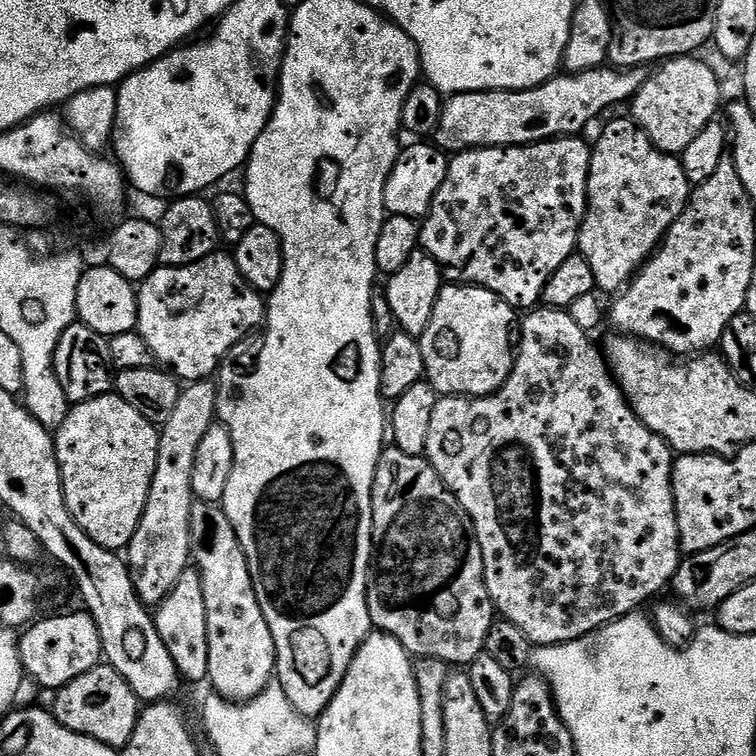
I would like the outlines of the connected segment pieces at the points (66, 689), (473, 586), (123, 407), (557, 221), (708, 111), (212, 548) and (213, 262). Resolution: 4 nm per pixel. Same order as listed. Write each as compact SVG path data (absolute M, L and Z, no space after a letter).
M107 662L86 670L86 674L78 674L74 682L59 688L55 696L50 711L59 724L66 726L66 730L74 730L117 750L123 750L130 742L130 734L134 734L134 726L142 711L142 702L134 690L130 690L126 678Z
M395 446L385 447L381 452L372 487L372 547L374 555L372 566L368 569L368 613L372 619L373 629L388 632L394 638L398 638L398 642L402 642L402 646L413 658L421 660L434 658L449 666L468 666L478 659L484 650L486 634L494 622L494 605L484 581L482 546L478 546L476 532L470 526L468 515L456 501L456 496L444 485L434 466L424 456L402 454L402 450L398 450Z
M109 394L71 405L62 426L55 429L54 439L62 490L74 522L78 522L81 530L94 538L98 546L113 550L127 549L138 530L142 510L146 510L146 498L150 494L150 482L158 462L160 428L142 418L142 414L138 414L130 402L121 396Z
M562 136L558 140L543 140L540 144L525 144L518 148L472 148L469 152L457 152L449 159L446 178L434 194L432 209L420 224L420 248L438 262L445 281L453 284L470 284L498 294L517 310L532 310L544 299L546 282L554 278L554 270L577 251L580 243L580 227L588 209L588 171L592 161L592 148L584 145L576 136Z
M690 55L663 61L630 101L631 119L659 152L684 153L686 146L690 146L690 142L694 142L694 138L698 138L698 134L717 119L720 80L710 65L696 59L700 58Z
M193 503L190 510L190 546L191 563L200 573L202 598L206 602L210 646L207 683L212 684L211 691L224 700L253 700L273 683L276 647L266 614L262 614L262 606L258 606L258 598L254 594L246 554L220 504Z
M217 250L212 255L202 258L198 262L194 262L190 266L182 266L181 268L159 267L155 272L151 272L147 278L142 281L138 288L138 331L140 337L146 342L146 346L150 346L150 350L156 355L157 361L165 369L171 370L181 381L195 382L198 380L207 380L213 374L212 371L219 366L224 360L224 355L235 346L239 340L244 340L248 336L248 332L252 332L256 327L263 325L266 320L266 300L261 293L254 290L254 286L250 286L250 282L246 282L246 278L242 278L242 274L238 270L235 259L231 255L228 256L223 250Z

